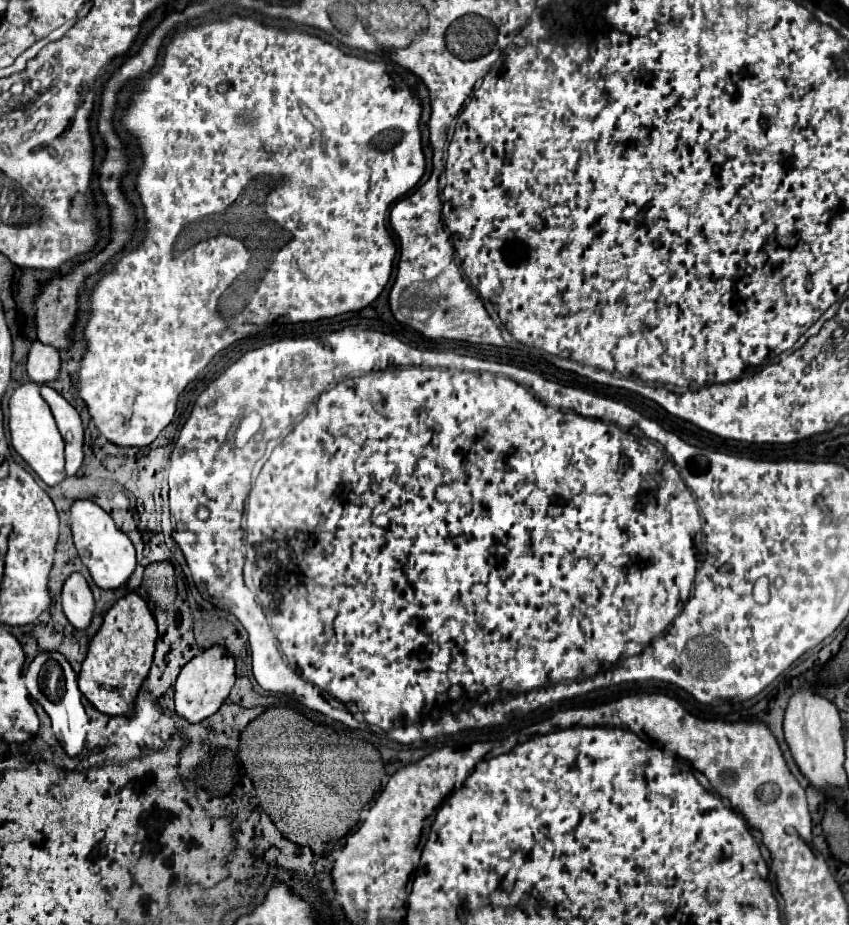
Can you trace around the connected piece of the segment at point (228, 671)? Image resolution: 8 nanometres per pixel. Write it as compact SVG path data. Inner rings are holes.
M212 645L210 649L204 649L200 655L190 659L178 675L176 695L174 695L178 715L188 719L190 723L200 723L206 717L214 715L220 709L220 705L226 701L226 697L230 695L234 681L236 681L234 655L222 645Z

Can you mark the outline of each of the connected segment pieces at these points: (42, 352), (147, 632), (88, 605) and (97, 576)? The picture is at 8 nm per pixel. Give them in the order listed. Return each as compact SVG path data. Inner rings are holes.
M32 341L30 351L28 351L28 361L26 361L28 375L34 383L42 385L58 377L60 371L60 355L54 347L44 345L42 341Z
M138 593L124 595L108 609L100 631L92 637L88 645L86 659L78 673L80 691L98 711L106 715L130 715L132 713L136 693L152 665L156 637L158 637L158 627L156 627L154 613L148 601L140 597Z
M80 573L68 575L62 587L62 609L76 629L86 629L94 615L94 597Z
M88 499L74 501L70 507L70 519L72 519L74 547L78 551L80 561L88 567L94 583L102 589L120 587L136 567L136 553L134 553L132 541L126 537L126 533L122 533L114 525L112 517L94 501L88 501Z

